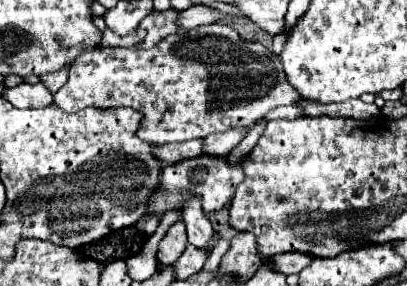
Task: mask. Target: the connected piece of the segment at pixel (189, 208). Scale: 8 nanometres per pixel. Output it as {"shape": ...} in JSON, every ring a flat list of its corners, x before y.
{"shape":[[184,197,184,213,182,221,188,231,188,243,198,249,210,249,210,239,214,237,214,229,200,209,200,201,196,197]]}

